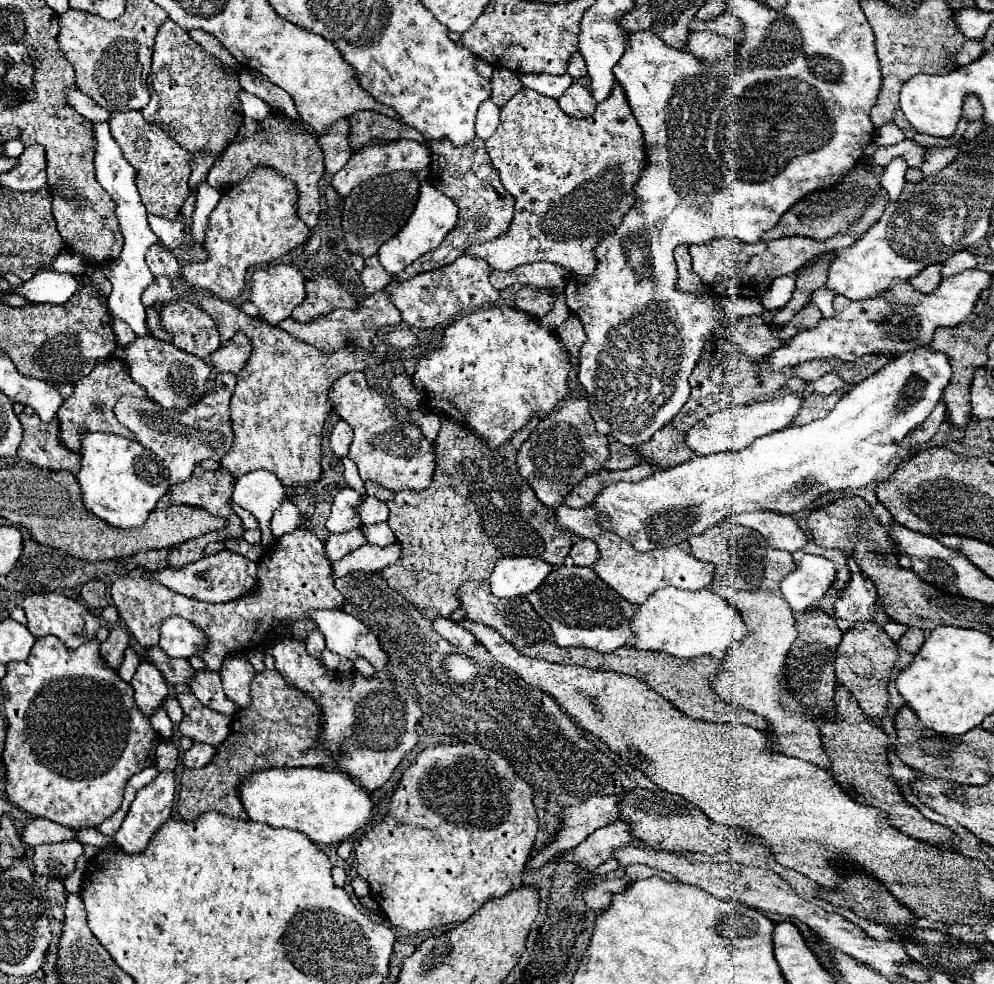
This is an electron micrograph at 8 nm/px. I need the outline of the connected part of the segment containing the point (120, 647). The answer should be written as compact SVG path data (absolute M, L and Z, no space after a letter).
M116 626L110 630L110 636L100 644L100 656L112 670L118 670L124 660L124 650L128 648L128 634L124 628Z

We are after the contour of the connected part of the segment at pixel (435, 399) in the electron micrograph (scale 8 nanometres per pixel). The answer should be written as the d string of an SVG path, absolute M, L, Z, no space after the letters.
M482 308L476 310L460 320L454 320L442 336L442 348L432 350L426 354L414 374L414 386L426 392L424 400L432 410L452 416L458 420L466 430L480 434L486 438L488 446L502 446L502 442L510 440L516 430L520 430L532 414L546 416L550 414L566 396L568 386L568 372L570 362L564 344L558 336L544 326L540 326L534 318L526 316L524 312L512 308Z

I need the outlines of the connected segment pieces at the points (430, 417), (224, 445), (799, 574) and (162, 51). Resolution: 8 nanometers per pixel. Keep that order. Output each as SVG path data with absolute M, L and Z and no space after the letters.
M410 410L410 416L422 428L424 438L434 442L436 434L440 430L440 418L436 414L432 414L432 412L426 412L426 410Z
M208 394L198 404L186 410L166 410L150 398L136 398L136 396L122 396L114 406L114 416L120 424L124 424L130 432L134 432L136 440L150 448L162 462L166 464L170 473L170 486L186 482L192 476L196 463L212 458L216 462L228 452L234 432L230 428L230 404L232 394Z
M804 554L802 560L798 562L796 570L782 580L782 594L794 612L806 612L806 610L814 608L814 604L812 604L814 600L820 600L830 590L834 578L836 578L836 568L830 560L826 560L822 556Z
M166 20L156 34L152 70L148 76L150 102L142 110L146 122L160 126L170 138L174 138L192 156L190 174L190 196L184 202L180 216L184 220L184 242L192 242L192 214L196 202L196 188L206 180L214 160L226 150L230 142L236 140L238 128L242 126L244 114L240 108L238 74L224 66L218 58L208 54L200 44L196 44L186 30Z

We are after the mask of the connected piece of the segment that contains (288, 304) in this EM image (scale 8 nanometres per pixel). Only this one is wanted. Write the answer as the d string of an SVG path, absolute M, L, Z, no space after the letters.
M296 266L260 268L250 278L250 302L258 308L260 318L268 324L286 320L292 310L306 298L306 276Z

